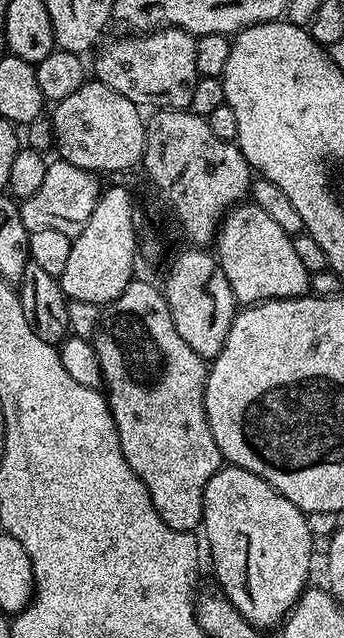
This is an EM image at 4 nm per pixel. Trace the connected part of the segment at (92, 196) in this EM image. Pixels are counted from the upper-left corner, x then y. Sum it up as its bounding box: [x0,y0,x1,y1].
[20,158,103,238]

